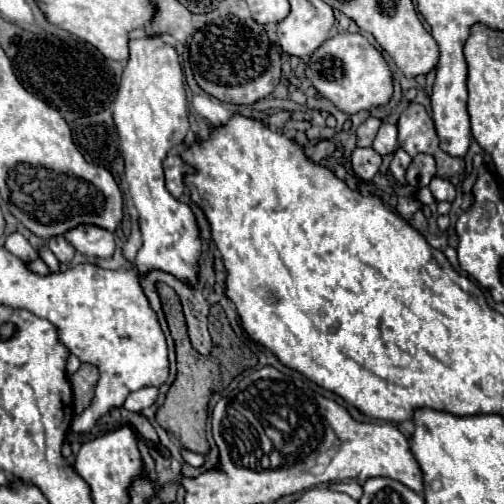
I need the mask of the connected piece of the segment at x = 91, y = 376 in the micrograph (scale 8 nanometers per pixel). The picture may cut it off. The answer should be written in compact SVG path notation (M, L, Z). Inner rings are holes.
M83 363L77 373L69 377L71 387L73 387L73 405L75 413L79 415L83 409L91 405L91 399L95 397L95 383L99 381L99 371L97 367Z

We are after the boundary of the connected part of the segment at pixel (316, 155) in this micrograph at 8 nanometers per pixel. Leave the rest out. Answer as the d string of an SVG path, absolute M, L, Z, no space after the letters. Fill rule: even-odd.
M330 140L321 141L314 149L314 151L310 155L310 159L319 163L319 161L323 158L329 157L333 154L336 149L336 144Z

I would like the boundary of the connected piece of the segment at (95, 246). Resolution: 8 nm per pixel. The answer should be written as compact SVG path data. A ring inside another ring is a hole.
M79 225L67 231L65 239L83 255L89 257L111 257L115 251L115 235L103 227L95 225Z

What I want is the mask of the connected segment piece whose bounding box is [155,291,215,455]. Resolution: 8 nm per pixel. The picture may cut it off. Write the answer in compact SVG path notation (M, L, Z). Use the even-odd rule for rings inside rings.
M161 293L161 305L163 305L163 313L171 331L171 337L175 341L175 353L177 353L177 377L173 381L173 385L169 387L163 405L157 409L155 419L157 423L175 435L175 439L181 443L181 447L195 451L195 453L207 453L209 451L209 443L205 439L205 421L207 421L207 405L211 399L211 369L215 367L211 363L211 357L203 357L201 353L197 353L187 337L187 327L185 327L185 319L181 313L181 303L179 297L175 293Z

